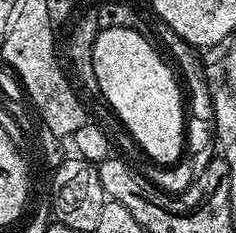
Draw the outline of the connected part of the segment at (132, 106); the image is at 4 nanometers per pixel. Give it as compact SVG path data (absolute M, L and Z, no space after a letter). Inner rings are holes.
M133 29L100 30L94 42L96 88L104 95L103 103L116 113L136 140L139 151L160 166L173 165L186 152L186 100L177 73L163 55L156 53L157 45L147 38L145 33Z

